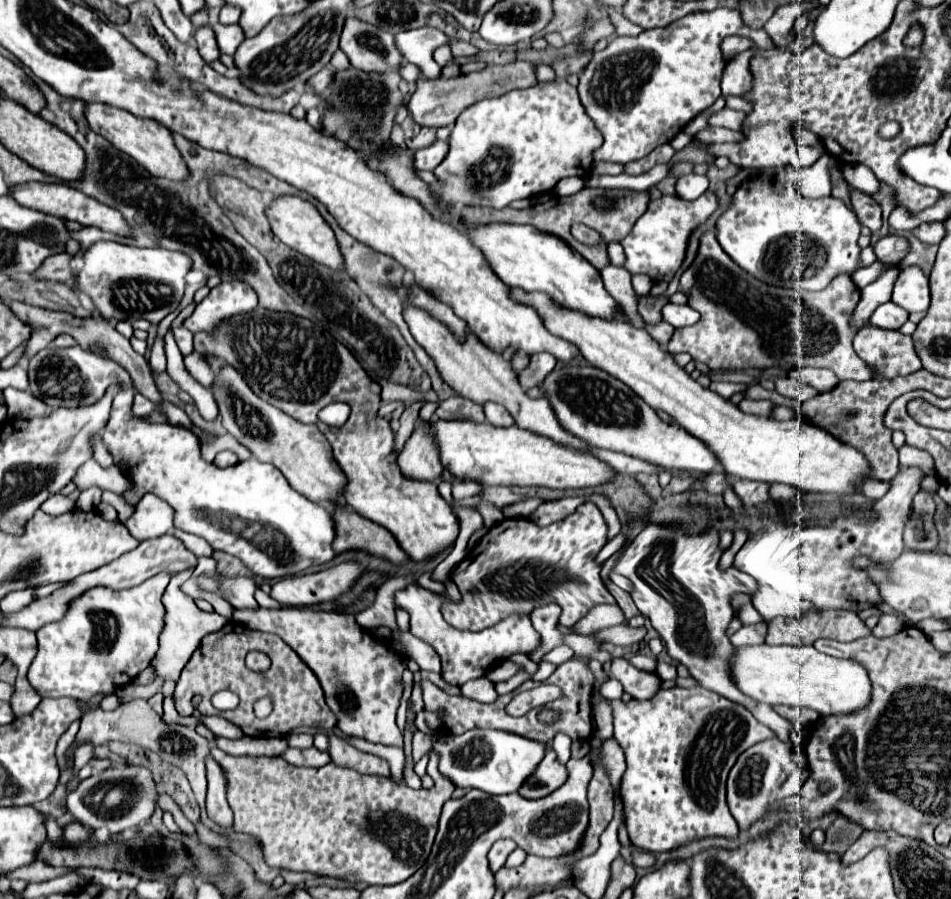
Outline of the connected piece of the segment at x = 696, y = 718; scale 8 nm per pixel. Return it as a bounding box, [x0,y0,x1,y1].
[591,685,775,851]

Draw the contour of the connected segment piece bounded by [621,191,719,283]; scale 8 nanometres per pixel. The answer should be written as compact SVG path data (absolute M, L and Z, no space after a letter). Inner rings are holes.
M705 191L695 201L685 201L677 195L663 195L659 199L653 199L649 203L647 211L637 219L637 223L633 227L633 233L637 233L639 239L621 241L625 255L627 255L625 267L633 275L645 273L655 283L659 283L659 281L669 283L685 259L687 241L689 241L693 229L703 225L717 211L717 207L719 207L719 199L713 191Z

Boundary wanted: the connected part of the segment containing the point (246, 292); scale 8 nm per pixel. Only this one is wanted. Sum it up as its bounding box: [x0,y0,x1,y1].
[185,281,257,333]

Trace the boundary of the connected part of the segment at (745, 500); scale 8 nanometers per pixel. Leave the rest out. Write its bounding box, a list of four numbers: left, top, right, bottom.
[733,479,769,507]

